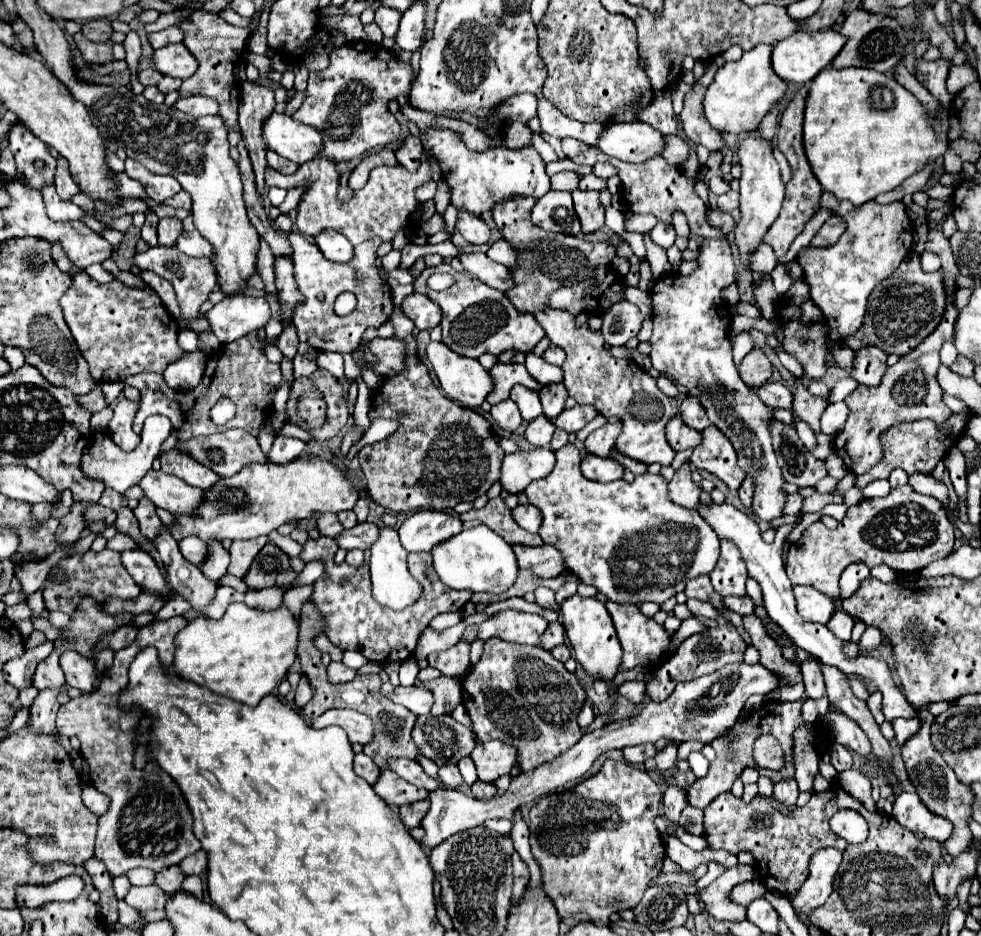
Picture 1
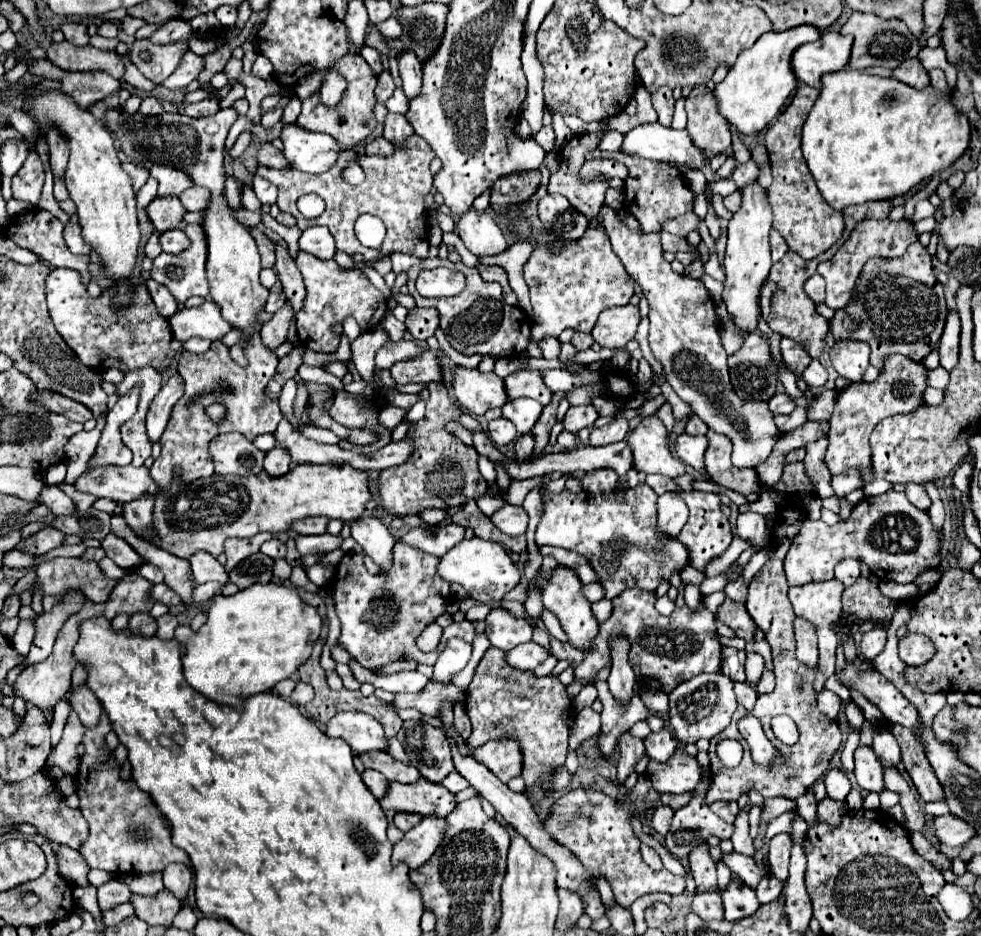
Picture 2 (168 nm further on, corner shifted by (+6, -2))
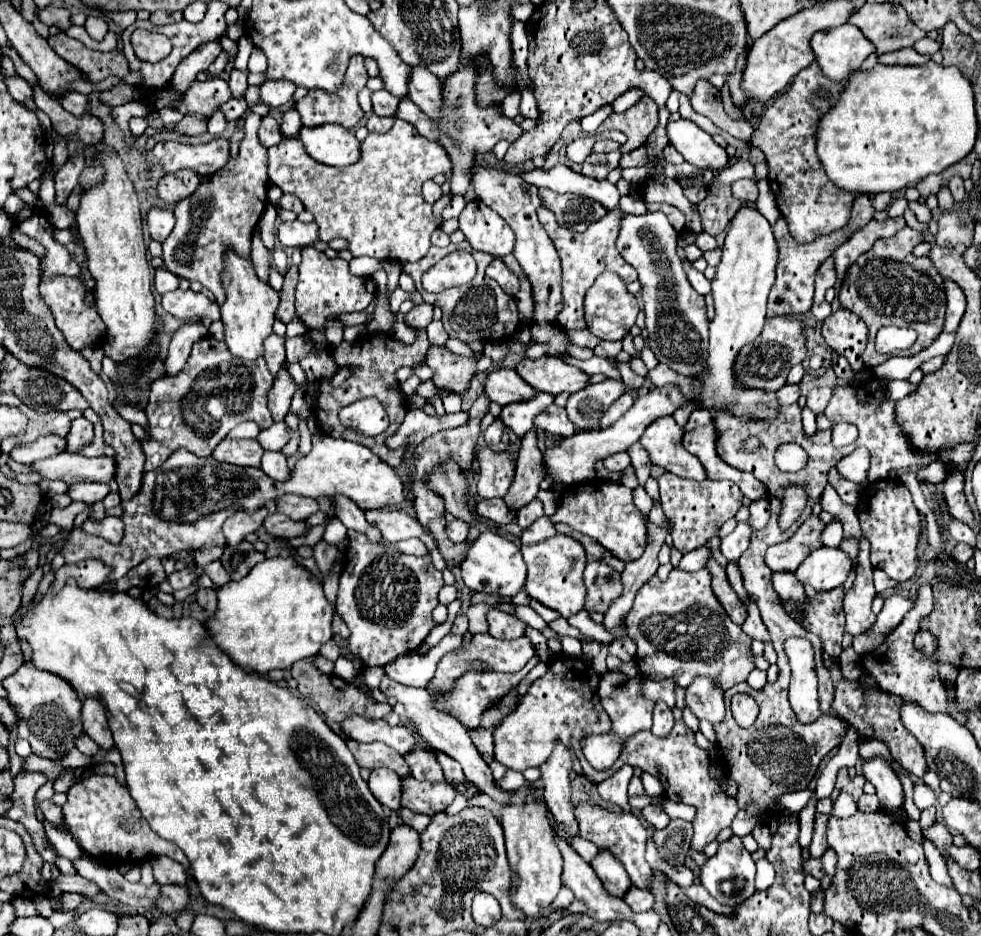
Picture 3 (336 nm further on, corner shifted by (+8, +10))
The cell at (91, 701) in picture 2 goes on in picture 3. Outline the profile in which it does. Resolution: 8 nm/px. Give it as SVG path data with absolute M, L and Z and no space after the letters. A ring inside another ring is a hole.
M82 699L82 723L86 735L98 743L100 749L110 751L114 749L114 739L106 723L106 711L98 703L98 699Z

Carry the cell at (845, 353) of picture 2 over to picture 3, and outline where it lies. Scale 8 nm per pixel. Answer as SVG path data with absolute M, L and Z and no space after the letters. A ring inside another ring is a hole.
M840 307L836 313L824 319L822 337L834 351L850 361L854 373L862 369L862 351L866 347L868 329L858 315L854 315L850 309Z

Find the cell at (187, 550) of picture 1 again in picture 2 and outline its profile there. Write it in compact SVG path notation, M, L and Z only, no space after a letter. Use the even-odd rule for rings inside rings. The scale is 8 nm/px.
M196 551L190 559L190 569L194 575L194 583L206 583L206 581L218 581L218 583L228 583L228 573L226 569L218 563L216 557L208 555L206 551Z

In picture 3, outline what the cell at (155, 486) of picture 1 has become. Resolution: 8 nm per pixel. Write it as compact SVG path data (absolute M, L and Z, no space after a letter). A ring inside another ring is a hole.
M58 453L48 459L34 461L30 469L46 479L62 479L68 485L82 481L108 483L114 477L116 463L112 457L82 457L76 453Z

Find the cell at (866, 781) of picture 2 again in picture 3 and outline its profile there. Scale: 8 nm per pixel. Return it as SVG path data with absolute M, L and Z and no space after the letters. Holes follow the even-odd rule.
M880 759L864 763L864 775L866 781L876 787L876 795L884 809L900 809L904 805L904 791L900 779L892 775L892 771L888 771L888 767L880 763Z

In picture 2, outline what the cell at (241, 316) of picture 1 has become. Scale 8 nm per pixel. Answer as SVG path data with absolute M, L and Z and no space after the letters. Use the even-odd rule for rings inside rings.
M206 301L200 307L184 307L176 311L170 317L170 327L176 339L188 341L192 337L202 337L202 339L222 339L232 325L226 323L226 319L220 313L220 307L214 301Z

